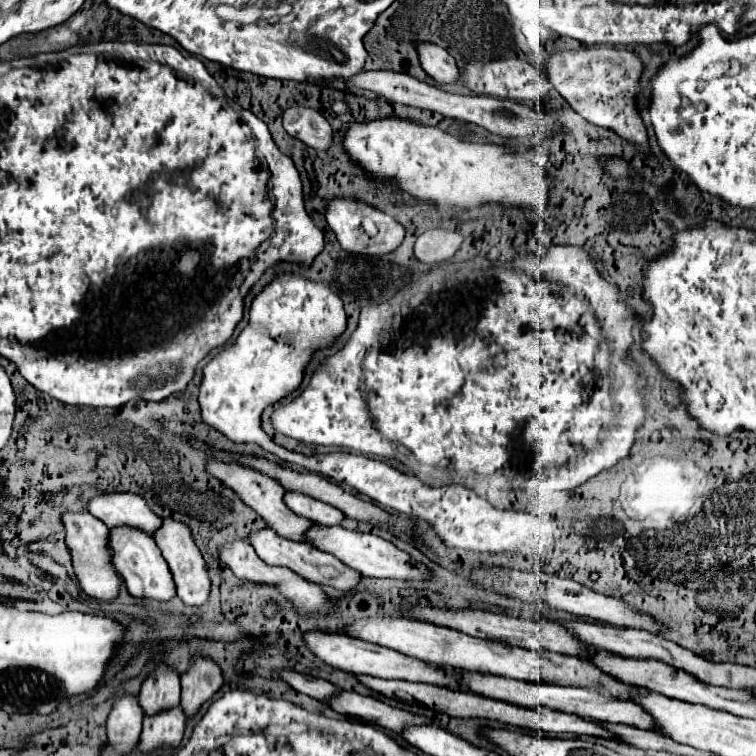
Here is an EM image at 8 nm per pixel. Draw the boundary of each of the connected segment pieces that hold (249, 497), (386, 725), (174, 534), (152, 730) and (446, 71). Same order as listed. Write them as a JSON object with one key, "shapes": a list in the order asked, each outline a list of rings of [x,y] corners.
{"shapes":[[[[207,457],[205,461],[205,471],[211,475],[211,477],[217,477],[219,481],[223,481],[229,489],[233,489],[237,493],[237,497],[241,497],[241,501],[245,505],[249,505],[253,511],[259,513],[259,517],[273,529],[277,529],[277,533],[281,533],[281,537],[287,537],[287,539],[293,539],[293,541],[305,541],[305,531],[313,525],[311,521],[307,521],[305,517],[299,517],[295,515],[293,511],[289,511],[283,503],[283,493],[285,489],[281,487],[279,481],[273,481],[273,477],[269,475],[263,475],[263,473],[257,473],[249,467],[243,467],[239,463],[225,463],[221,459],[215,459],[215,457]]],[[[353,691],[337,693],[337,697],[333,697],[333,701],[327,701],[327,705],[343,717],[357,717],[395,733],[399,733],[409,723],[427,723],[425,717],[411,715],[407,711],[389,707],[387,703],[381,703],[373,697],[365,697]]],[[[163,519],[161,529],[155,533],[155,543],[161,549],[165,561],[169,563],[169,569],[171,569],[175,585],[177,585],[177,597],[189,607],[201,607],[203,603],[207,603],[209,593],[211,593],[211,579],[209,579],[207,563],[191,539],[189,527],[179,521],[173,521],[173,519]]],[[[181,705],[173,709],[165,709],[155,715],[147,715],[143,719],[143,733],[141,733],[141,751],[149,753],[161,745],[177,747],[183,739],[185,729],[185,711]]],[[[421,43],[417,47],[419,51],[419,59],[421,59],[421,67],[441,85],[451,85],[459,79],[459,67],[455,63],[455,59],[441,47],[433,45],[433,43]]]]}

